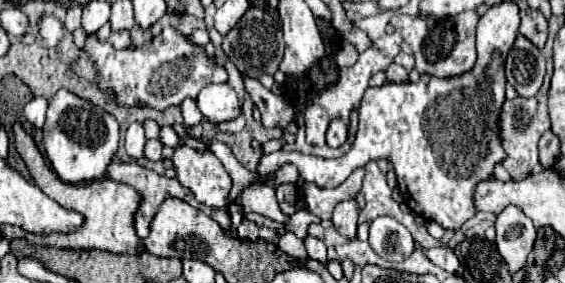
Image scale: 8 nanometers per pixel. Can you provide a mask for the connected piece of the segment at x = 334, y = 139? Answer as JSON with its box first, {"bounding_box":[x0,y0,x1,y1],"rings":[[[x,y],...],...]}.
{"bounding_box":[326,118,348,148],"rings":[[[334,118],[326,132],[326,144],[332,148],[340,148],[348,138],[348,126],[342,118]]]}

